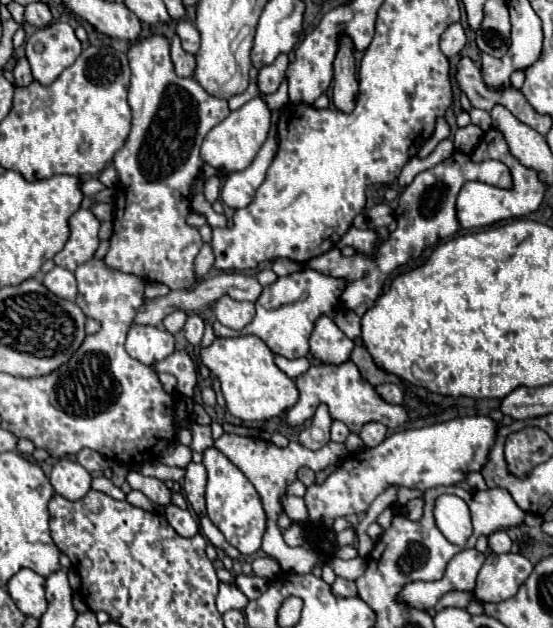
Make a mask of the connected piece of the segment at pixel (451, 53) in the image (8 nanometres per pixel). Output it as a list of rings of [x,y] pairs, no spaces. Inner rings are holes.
[[[452,23],[444,31],[444,35],[440,39],[440,49],[442,49],[442,53],[446,57],[456,57],[462,51],[464,43],[466,43],[466,35],[462,25],[460,23]]]

